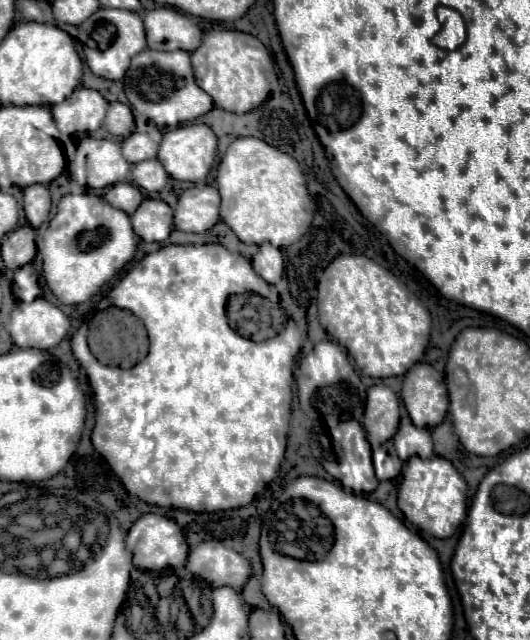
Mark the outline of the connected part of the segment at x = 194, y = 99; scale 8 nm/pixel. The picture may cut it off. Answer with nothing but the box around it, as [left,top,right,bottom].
[125,49,213,127]

